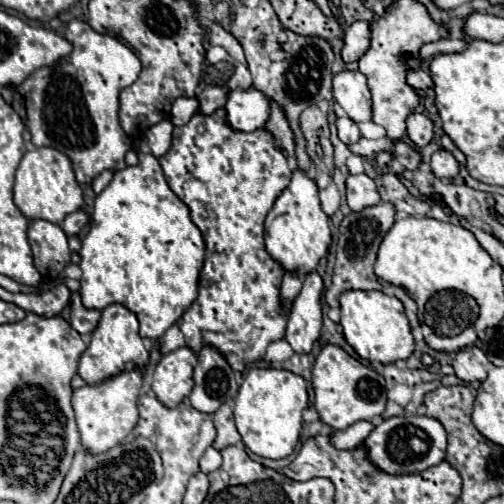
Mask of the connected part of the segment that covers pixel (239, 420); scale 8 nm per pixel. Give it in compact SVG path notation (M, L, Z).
M252 368L242 382L238 396L234 398L234 418L242 442L262 458L280 460L290 456L300 440L302 412L306 406L308 392L302 376L288 370Z

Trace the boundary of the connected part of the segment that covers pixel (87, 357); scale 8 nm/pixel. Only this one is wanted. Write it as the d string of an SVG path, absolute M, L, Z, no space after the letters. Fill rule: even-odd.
M110 304L108 308L102 310L102 318L96 326L96 330L92 332L92 340L90 346L86 348L86 352L80 356L80 368L78 374L86 380L86 384L94 386L100 384L108 378L118 376L120 372L128 372L128 370L142 370L146 372L146 368L150 366L150 356L148 350L142 344L142 338L138 334L138 320L136 314L130 312L126 306L122 304Z

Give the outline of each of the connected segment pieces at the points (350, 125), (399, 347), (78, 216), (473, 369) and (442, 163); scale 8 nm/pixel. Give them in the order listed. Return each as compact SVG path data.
M340 116L336 118L336 128L338 128L338 138L344 142L344 144L354 144L358 142L360 138L360 132L358 132L358 126L354 120L350 120L348 116Z
M348 290L340 296L340 324L344 330L346 342L356 350L356 354L368 362L392 364L398 358L408 358L414 350L414 338L410 332L404 306L396 296L386 296L384 292L364 292Z
M78 210L78 212L68 214L60 226L62 226L64 234L66 234L68 238L72 238L72 236L80 234L80 230L86 226L86 222L88 222L88 214L86 214L84 210Z
M472 346L472 348L466 348L466 350L460 350L452 362L454 370L456 370L456 376L468 384L480 384L484 382L486 374L488 374L488 368L490 368L490 362L486 358L486 354Z
M440 148L440 150L436 150L432 154L430 166L432 166L434 176L438 176L442 180L452 180L458 174L458 170L460 170L460 164L456 162L456 158L444 148Z

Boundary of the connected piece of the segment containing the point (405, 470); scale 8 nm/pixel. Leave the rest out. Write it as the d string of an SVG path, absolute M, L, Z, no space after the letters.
M398 416L380 422L364 440L366 458L386 474L416 474L440 464L446 456L446 430L428 416Z

